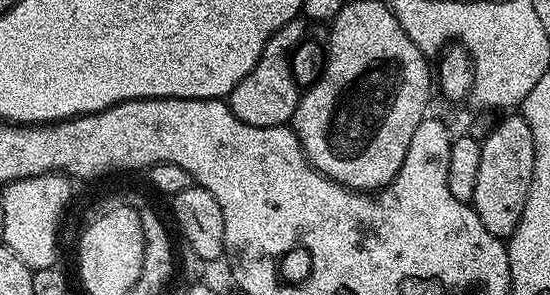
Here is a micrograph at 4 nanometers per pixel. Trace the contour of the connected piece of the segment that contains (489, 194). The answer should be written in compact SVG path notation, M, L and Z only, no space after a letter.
M514 111L509 115L511 117L496 122L486 138L481 138L480 168L472 202L476 215L480 215L480 223L484 223L494 237L503 239L508 239L516 231L516 223L520 223L520 215L524 215L524 203L528 199L534 170L532 131L528 131L528 123L521 112Z

